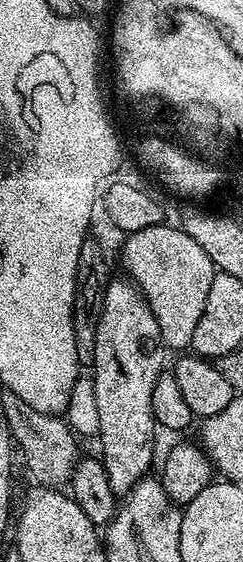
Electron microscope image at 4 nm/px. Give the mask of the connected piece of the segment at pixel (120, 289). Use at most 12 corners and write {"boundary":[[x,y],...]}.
{"boundary":[[111,278],[94,411],[115,496],[145,478],[167,348],[137,283]]}

